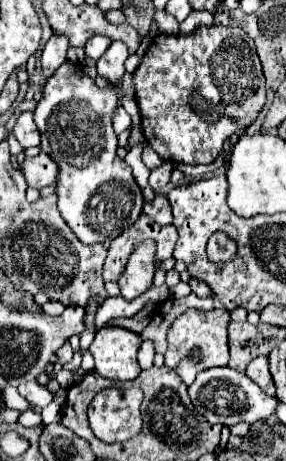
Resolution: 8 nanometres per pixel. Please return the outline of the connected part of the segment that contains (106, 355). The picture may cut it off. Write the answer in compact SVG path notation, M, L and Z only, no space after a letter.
M124 327L98 329L90 353L96 361L96 373L114 381L130 381L140 375L136 359L142 337Z

